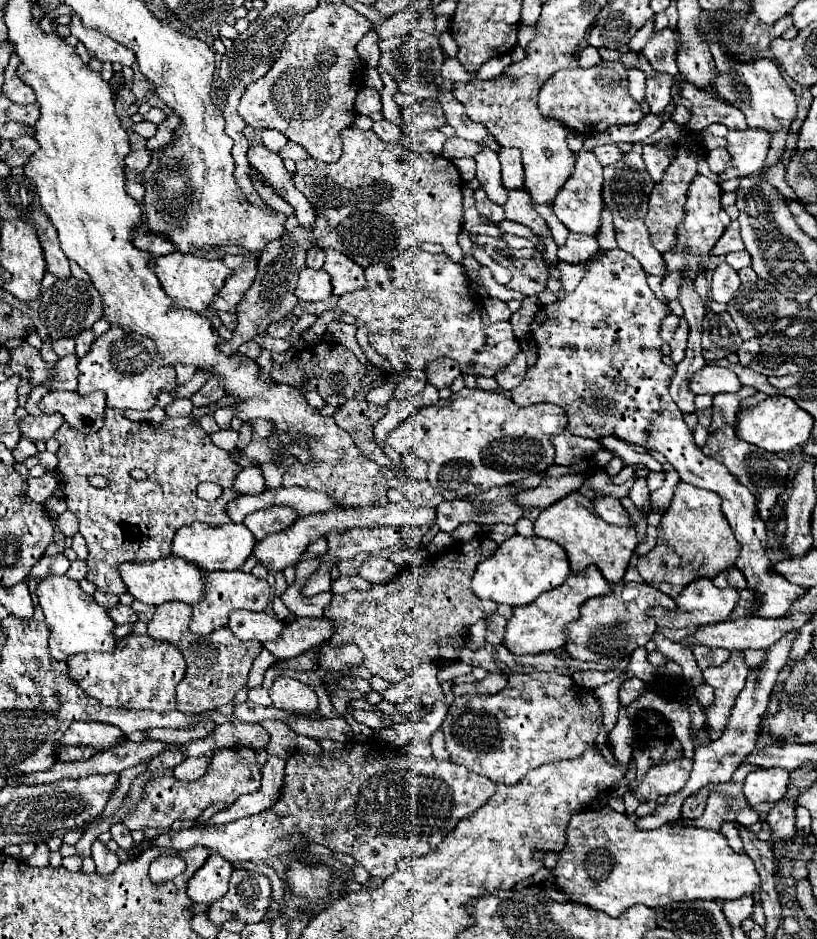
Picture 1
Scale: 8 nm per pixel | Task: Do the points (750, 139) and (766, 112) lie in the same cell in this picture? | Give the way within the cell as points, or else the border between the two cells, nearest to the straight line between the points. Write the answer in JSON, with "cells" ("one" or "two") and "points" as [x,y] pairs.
{"cells":"two","points":[[748,127],[754,129],[765,129],[770,131],[770,133],[774,133],[774,138],[770,141],[769,153],[767,154],[764,163],[764,168]]}

